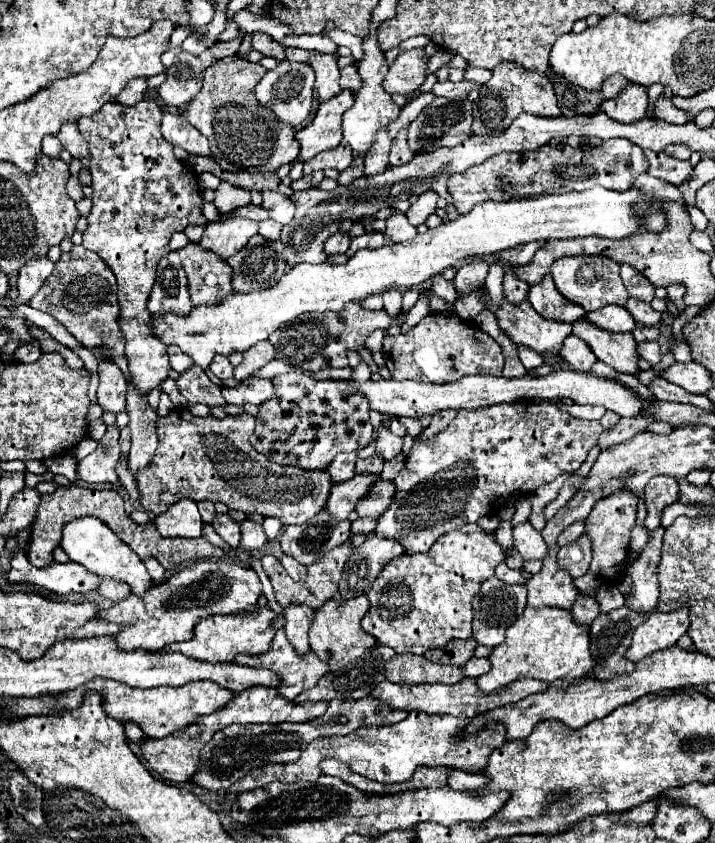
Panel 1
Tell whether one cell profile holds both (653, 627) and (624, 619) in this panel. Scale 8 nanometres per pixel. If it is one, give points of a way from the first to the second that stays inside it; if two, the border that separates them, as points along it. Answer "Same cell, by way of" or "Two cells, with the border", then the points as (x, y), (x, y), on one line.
Two cells, with the border (635, 663), (630, 662), (625, 657), (625, 653), (630, 647), (636, 628), (646, 621), (647, 615)

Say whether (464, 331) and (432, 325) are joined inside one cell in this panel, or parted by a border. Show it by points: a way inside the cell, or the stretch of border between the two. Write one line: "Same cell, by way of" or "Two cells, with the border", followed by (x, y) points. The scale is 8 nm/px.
Same cell, by way of (433, 327)

